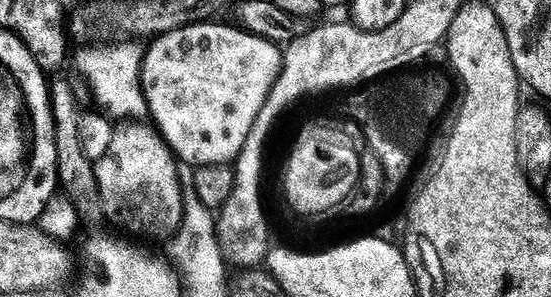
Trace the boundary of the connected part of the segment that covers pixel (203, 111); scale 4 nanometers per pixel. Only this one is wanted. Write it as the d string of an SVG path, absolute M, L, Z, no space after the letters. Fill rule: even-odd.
M208 20L186 26L168 34L160 34L143 55L143 94L149 118L171 147L171 153L180 163L201 166L231 166L239 158L245 140L257 120L257 112L265 104L269 92L283 71L284 51L276 43L256 34L249 34L238 25L214 26Z

